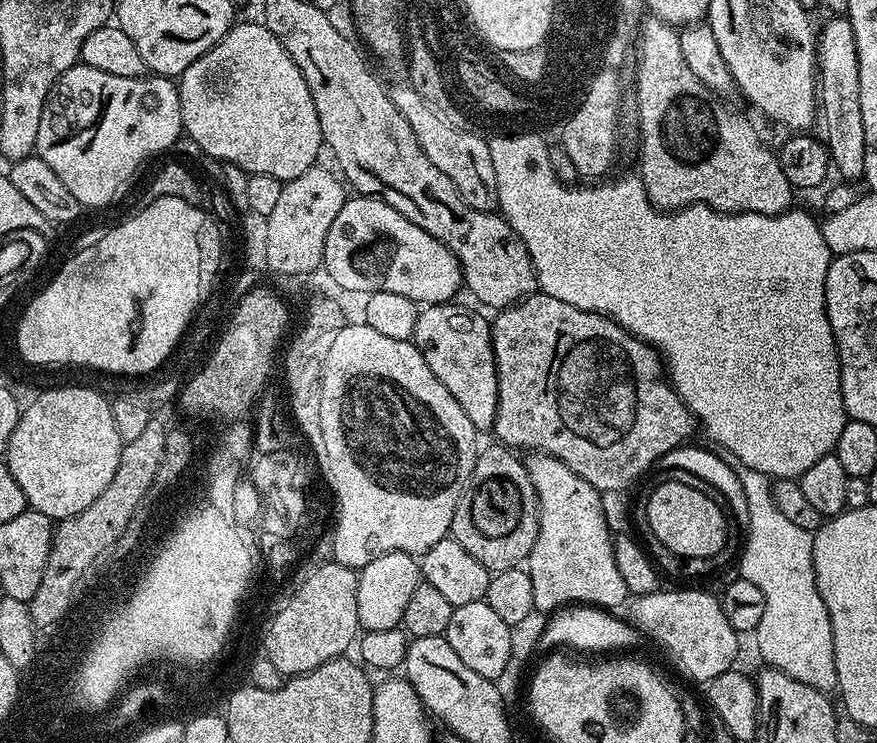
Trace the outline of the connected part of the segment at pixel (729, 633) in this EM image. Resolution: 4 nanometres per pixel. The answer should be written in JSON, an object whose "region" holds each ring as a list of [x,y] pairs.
{"region":[[[672,588],[669,592],[657,590],[645,596],[635,597],[631,601],[631,619],[645,637],[653,636],[674,659],[680,663],[680,668],[688,676],[693,676],[696,680],[707,682],[718,678],[718,674],[729,671],[736,660],[736,655],[740,652],[741,637],[726,622],[726,614],[722,610],[719,599],[708,592],[703,592],[700,588]]]}

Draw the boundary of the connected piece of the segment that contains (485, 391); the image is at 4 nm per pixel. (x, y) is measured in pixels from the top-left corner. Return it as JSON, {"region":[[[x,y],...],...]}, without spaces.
{"region":[[[449,302],[421,307],[416,313],[412,340],[422,358],[426,358],[426,366],[434,370],[434,378],[454,394],[454,402],[462,406],[477,433],[491,433],[498,414],[498,374],[492,349],[492,329],[489,321],[484,321],[478,313],[454,305]]]}

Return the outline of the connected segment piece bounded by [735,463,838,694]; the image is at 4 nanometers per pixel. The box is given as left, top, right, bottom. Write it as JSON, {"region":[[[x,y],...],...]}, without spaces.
{"region":[[[741,463],[735,465],[735,470],[742,490],[746,490],[748,507],[748,537],[744,540],[738,576],[754,582],[754,586],[762,590],[762,598],[766,598],[766,611],[754,633],[756,648],[767,667],[782,670],[782,674],[790,674],[790,678],[798,678],[798,682],[806,682],[806,686],[814,686],[819,692],[835,693],[838,666],[834,666],[834,634],[826,602],[822,602],[816,585],[813,533],[794,526],[794,522],[774,506],[773,481],[769,477]]]}

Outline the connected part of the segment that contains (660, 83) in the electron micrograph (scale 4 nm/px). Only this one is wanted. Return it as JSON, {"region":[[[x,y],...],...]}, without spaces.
{"region":[[[654,15],[641,19],[639,23],[638,47],[640,46],[640,61],[636,64],[636,116],[640,119],[640,169],[638,175],[644,183],[646,194],[655,208],[661,210],[675,210],[685,208],[691,204],[705,204],[716,212],[761,212],[767,216],[778,216],[782,212],[789,211],[793,207],[792,195],[794,189],[792,184],[782,174],[779,155],[772,152],[760,141],[756,128],[740,112],[735,112],[728,104],[723,104],[723,99],[718,98],[717,93],[709,90],[686,66],[686,58],[682,58],[682,46],[677,29],[660,20]]]}

